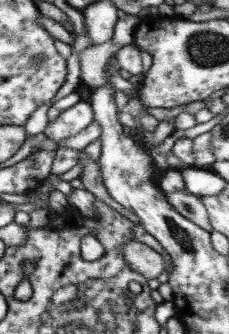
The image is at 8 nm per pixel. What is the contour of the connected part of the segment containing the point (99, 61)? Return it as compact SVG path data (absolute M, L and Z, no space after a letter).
M112 38L80 51L78 57L81 70L81 84L89 86L93 89L107 85L106 66L110 55L117 53L118 46Z

